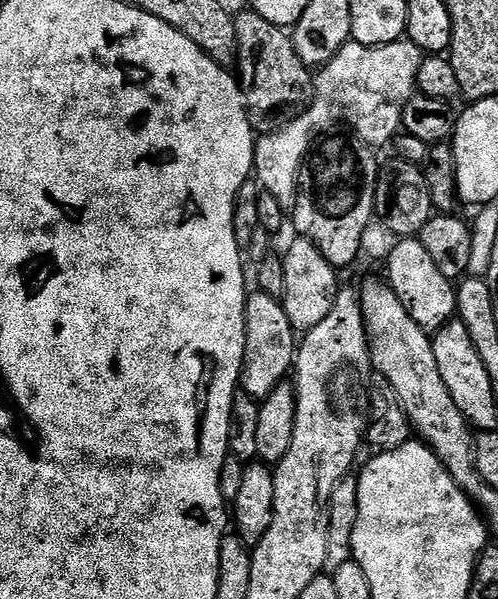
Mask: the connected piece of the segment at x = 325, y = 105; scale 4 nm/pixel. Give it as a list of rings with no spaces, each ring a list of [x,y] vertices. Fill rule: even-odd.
[[[349,39],[315,74],[312,104],[281,129],[263,134],[256,142],[254,177],[263,192],[274,195],[285,211],[296,205],[298,175],[313,145],[331,125],[345,121],[351,132],[368,145],[391,146],[401,132],[406,103],[417,92],[418,67],[425,54],[413,41],[401,39],[385,45],[363,45]]]

